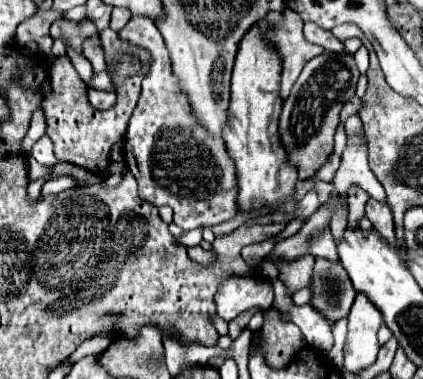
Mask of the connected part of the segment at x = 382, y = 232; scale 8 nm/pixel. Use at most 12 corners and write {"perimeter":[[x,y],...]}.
{"perimeter":[[369,200],[365,216],[387,244],[395,244],[391,208]]}

